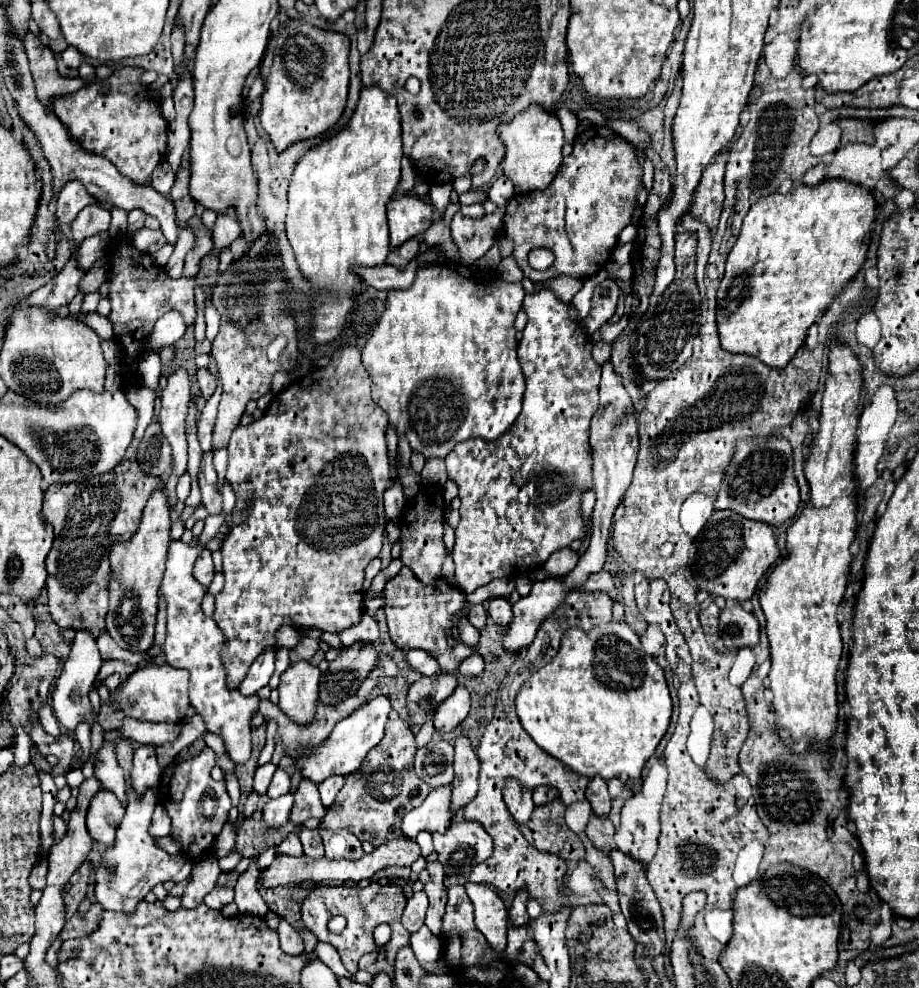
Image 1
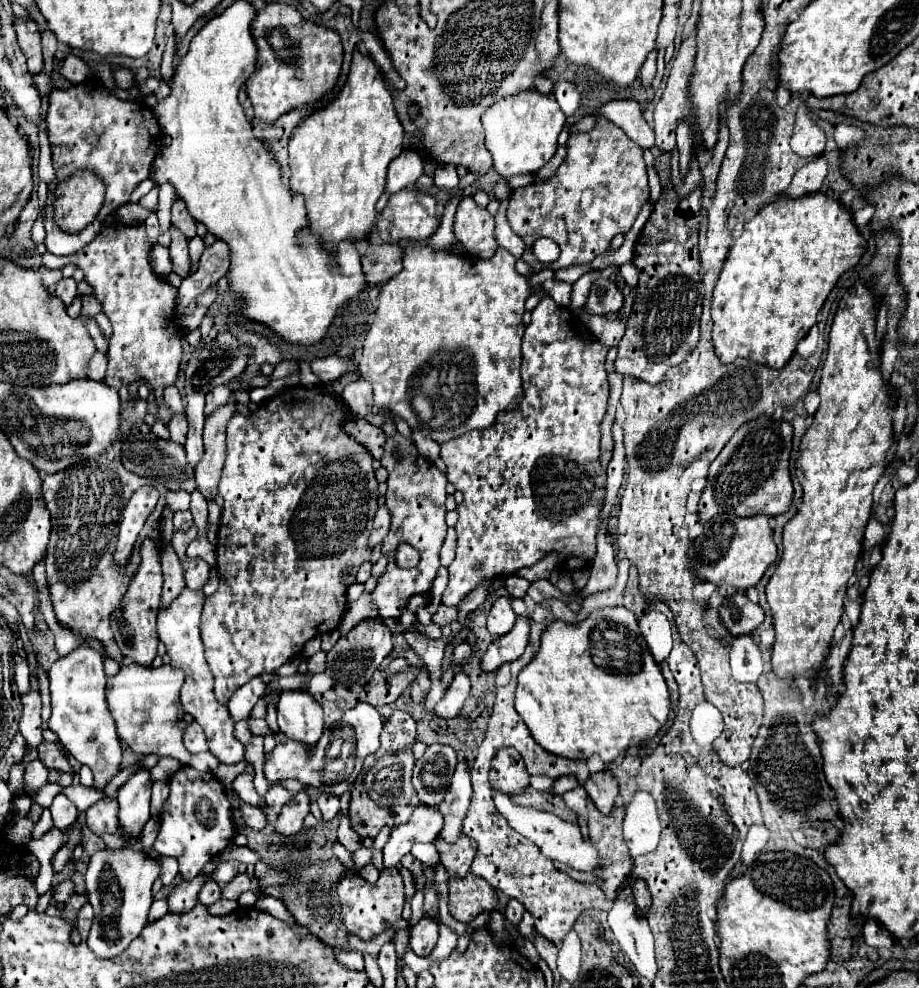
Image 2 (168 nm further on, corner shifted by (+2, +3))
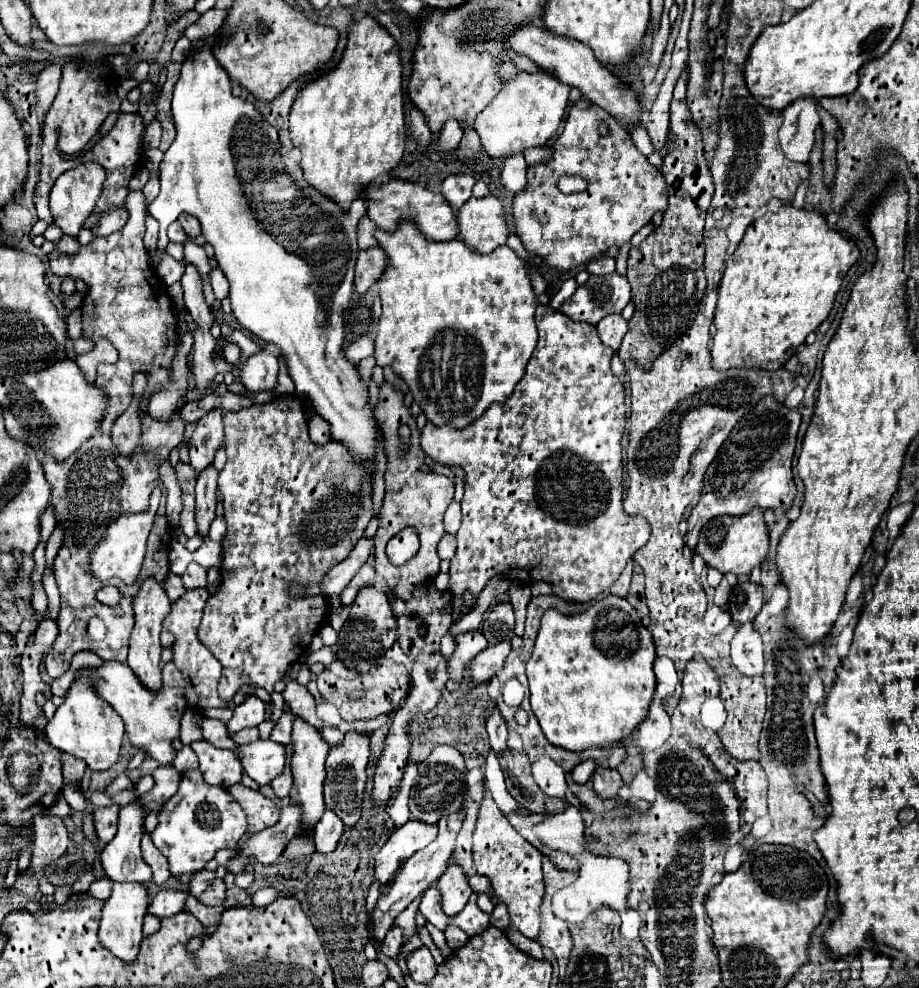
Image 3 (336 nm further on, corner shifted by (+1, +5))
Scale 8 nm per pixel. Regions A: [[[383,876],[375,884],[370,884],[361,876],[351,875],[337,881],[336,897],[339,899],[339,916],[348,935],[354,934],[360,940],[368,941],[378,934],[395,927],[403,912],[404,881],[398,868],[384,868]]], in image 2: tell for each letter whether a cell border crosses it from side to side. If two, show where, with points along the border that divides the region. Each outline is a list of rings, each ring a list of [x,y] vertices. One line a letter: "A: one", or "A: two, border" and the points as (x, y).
A: one

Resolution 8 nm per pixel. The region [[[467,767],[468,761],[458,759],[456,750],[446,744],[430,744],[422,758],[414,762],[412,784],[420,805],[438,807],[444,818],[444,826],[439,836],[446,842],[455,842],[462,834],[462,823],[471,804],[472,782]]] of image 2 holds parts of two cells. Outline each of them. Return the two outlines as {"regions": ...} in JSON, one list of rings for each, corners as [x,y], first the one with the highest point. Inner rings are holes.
{"regions":[[[[430,744],[422,758],[414,762],[412,770],[412,784],[418,794],[420,805],[440,806],[445,797],[445,791],[449,789],[453,771],[458,764],[456,750],[446,744]]],[[[458,759],[449,789],[445,791],[445,797],[438,806],[444,818],[444,826],[439,836],[446,842],[455,842],[462,834],[462,823],[471,804],[472,782],[467,767],[467,760]]]]}

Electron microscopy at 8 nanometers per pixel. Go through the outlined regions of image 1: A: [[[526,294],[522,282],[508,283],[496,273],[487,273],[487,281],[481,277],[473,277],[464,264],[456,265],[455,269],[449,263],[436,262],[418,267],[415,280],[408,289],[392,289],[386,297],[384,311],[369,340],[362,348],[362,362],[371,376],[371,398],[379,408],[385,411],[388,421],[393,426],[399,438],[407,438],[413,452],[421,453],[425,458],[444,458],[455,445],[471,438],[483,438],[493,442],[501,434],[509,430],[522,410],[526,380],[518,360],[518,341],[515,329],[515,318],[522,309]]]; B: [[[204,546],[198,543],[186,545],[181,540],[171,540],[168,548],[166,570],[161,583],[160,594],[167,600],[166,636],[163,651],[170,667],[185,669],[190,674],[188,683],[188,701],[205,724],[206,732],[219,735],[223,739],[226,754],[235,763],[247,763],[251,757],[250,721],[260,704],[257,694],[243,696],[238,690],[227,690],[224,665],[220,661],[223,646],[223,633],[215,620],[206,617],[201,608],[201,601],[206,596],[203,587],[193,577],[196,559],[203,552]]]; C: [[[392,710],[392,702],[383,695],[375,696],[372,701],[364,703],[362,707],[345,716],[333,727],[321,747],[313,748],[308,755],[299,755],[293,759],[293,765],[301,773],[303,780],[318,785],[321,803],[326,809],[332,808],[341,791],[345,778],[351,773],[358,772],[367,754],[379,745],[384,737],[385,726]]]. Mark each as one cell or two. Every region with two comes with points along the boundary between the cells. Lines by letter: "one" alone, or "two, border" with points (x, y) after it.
A: one
B: one
C: two, border (344, 778), (341, 775), (331, 775), (318, 786)

